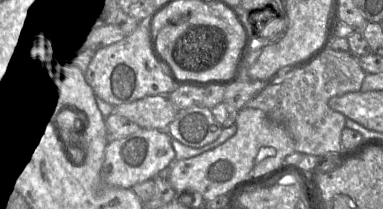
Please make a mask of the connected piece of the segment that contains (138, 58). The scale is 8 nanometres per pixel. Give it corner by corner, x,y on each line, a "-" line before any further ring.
152,16
139,22
136,29
119,42
95,50
84,70
86,82
96,95
112,106
131,103
154,95
169,95
179,86
169,74
157,52
155,37
151,32

